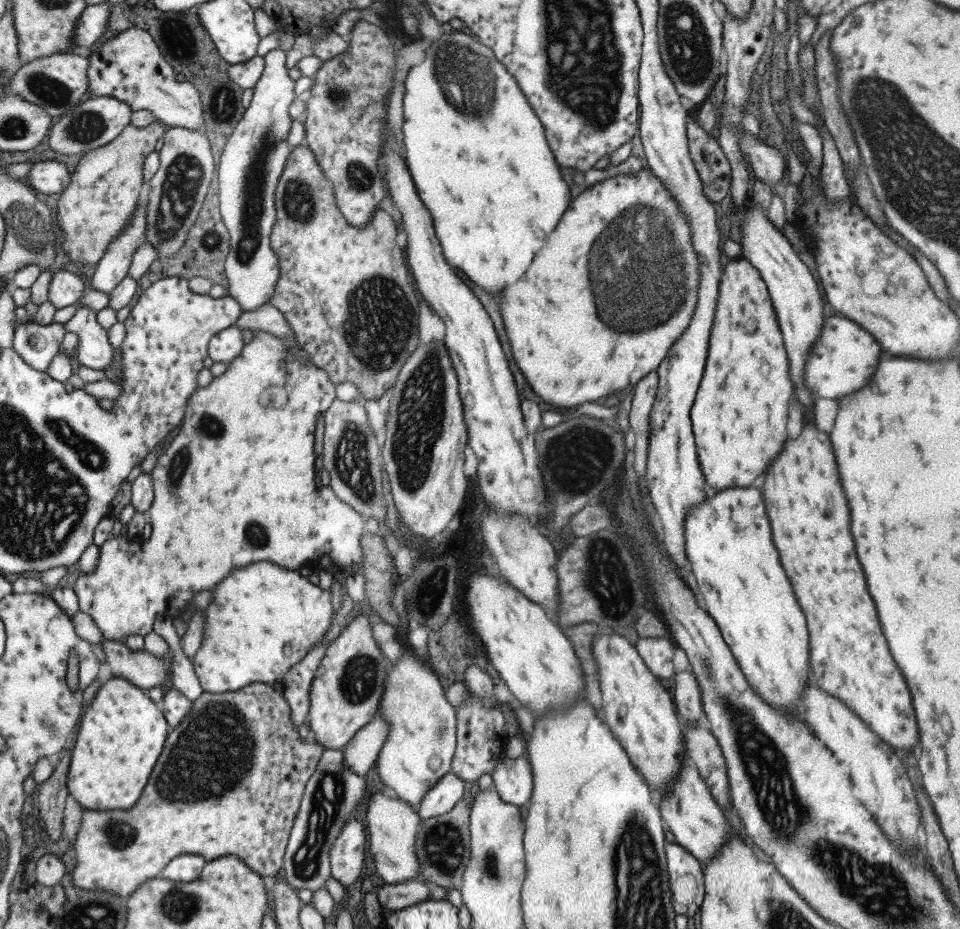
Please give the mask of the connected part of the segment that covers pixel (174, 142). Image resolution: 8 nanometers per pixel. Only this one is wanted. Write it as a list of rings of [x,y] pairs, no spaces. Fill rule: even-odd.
[[[170,127],[163,137],[164,144],[158,152],[160,169],[152,176],[150,192],[148,192],[146,242],[156,249],[158,257],[172,257],[184,247],[184,242],[190,233],[192,225],[198,219],[208,190],[210,190],[216,166],[210,141],[204,132],[184,127]]]

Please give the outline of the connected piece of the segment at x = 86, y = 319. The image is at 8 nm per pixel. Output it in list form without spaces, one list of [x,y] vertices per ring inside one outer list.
[[[79,307],[74,317],[64,324],[67,332],[77,334],[78,346],[74,349],[75,356],[82,366],[103,371],[112,364],[112,360],[118,360],[118,350],[114,349],[108,341],[108,333],[97,322],[97,314],[88,307]]]

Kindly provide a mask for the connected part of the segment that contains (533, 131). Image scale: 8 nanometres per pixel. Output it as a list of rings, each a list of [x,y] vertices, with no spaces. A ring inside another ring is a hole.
[[[461,31],[442,34],[425,50],[424,60],[410,68],[404,84],[402,134],[404,134],[403,141],[406,147],[405,162],[416,192],[433,218],[434,232],[436,232],[436,238],[442,246],[446,260],[452,266],[460,268],[472,282],[484,288],[488,294],[495,296],[498,303],[499,296],[505,290],[506,284],[517,281],[524,274],[536,251],[545,246],[546,238],[557,227],[561,216],[571,204],[570,188],[563,180],[560,166],[554,158],[554,153],[550,150],[544,127],[531,104],[528,104],[528,100],[520,90],[514,76],[496,58],[491,48],[479,41],[478,35],[470,36],[470,34]]]

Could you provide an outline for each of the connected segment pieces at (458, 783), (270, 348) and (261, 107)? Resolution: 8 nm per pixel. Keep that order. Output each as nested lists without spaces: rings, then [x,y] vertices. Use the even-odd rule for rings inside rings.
[[[446,773],[417,806],[416,811],[421,820],[450,812],[464,796],[464,783],[454,773]]]
[[[254,330],[254,336],[252,341],[243,346],[243,352],[229,362],[229,368],[223,374],[214,377],[208,386],[198,386],[194,390],[187,402],[183,422],[180,423],[180,431],[174,436],[164,455],[157,459],[156,466],[151,471],[154,486],[153,503],[147,513],[148,521],[153,527],[150,539],[130,540],[128,535],[108,538],[103,545],[99,546],[101,553],[93,573],[80,575],[74,584],[73,591],[78,597],[79,610],[91,616],[104,639],[122,641],[130,634],[146,636],[153,631],[154,619],[160,611],[166,618],[183,620],[186,613],[191,615],[188,605],[191,605],[197,592],[213,588],[232,568],[246,566],[252,560],[278,563],[278,566],[293,571],[300,568],[306,560],[315,559],[321,565],[326,564],[334,573],[350,576],[361,572],[363,563],[361,534],[365,532],[364,520],[355,508],[342,502],[332,490],[318,491],[314,476],[316,420],[320,414],[329,409],[336,398],[335,385],[330,382],[330,374],[327,371],[319,369],[312,361],[301,364],[296,359],[296,353],[301,349],[299,345],[292,344],[288,339],[277,337],[268,331]]]
[[[276,48],[267,52],[263,59],[265,60],[263,73],[254,86],[250,106],[245,110],[242,120],[239,120],[226,142],[218,165],[219,212],[230,236],[230,250],[225,262],[226,287],[228,294],[242,305],[244,314],[270,303],[281,273],[277,254],[270,244],[270,234],[277,219],[275,191],[292,150],[292,146],[287,141],[292,124],[289,106],[296,99],[294,80],[288,76],[289,69],[286,67],[286,53]]]

